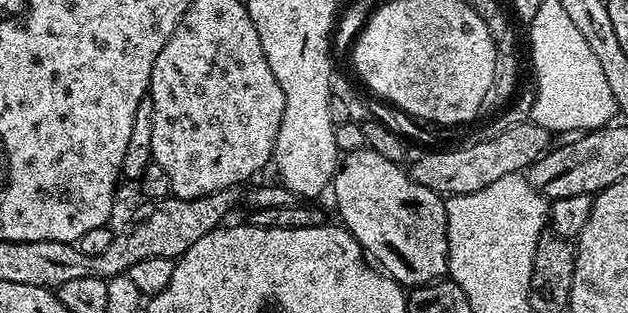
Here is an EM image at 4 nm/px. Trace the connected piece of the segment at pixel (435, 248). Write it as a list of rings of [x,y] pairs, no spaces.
[[[369,147],[345,154],[344,160],[338,166],[338,172],[334,175],[333,193],[334,201],[338,204],[338,213],[342,216],[341,224],[362,244],[363,250],[399,285],[403,287],[428,285],[432,281],[439,280],[447,272],[446,202],[436,191],[413,181],[409,172],[399,162],[390,161]]]

